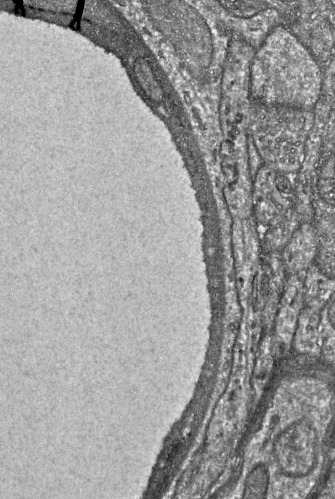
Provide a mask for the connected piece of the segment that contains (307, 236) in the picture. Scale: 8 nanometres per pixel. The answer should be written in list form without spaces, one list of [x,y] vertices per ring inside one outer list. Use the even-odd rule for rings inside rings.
[[[303,223],[281,252],[287,275],[304,274],[316,262],[318,240],[313,223]]]

